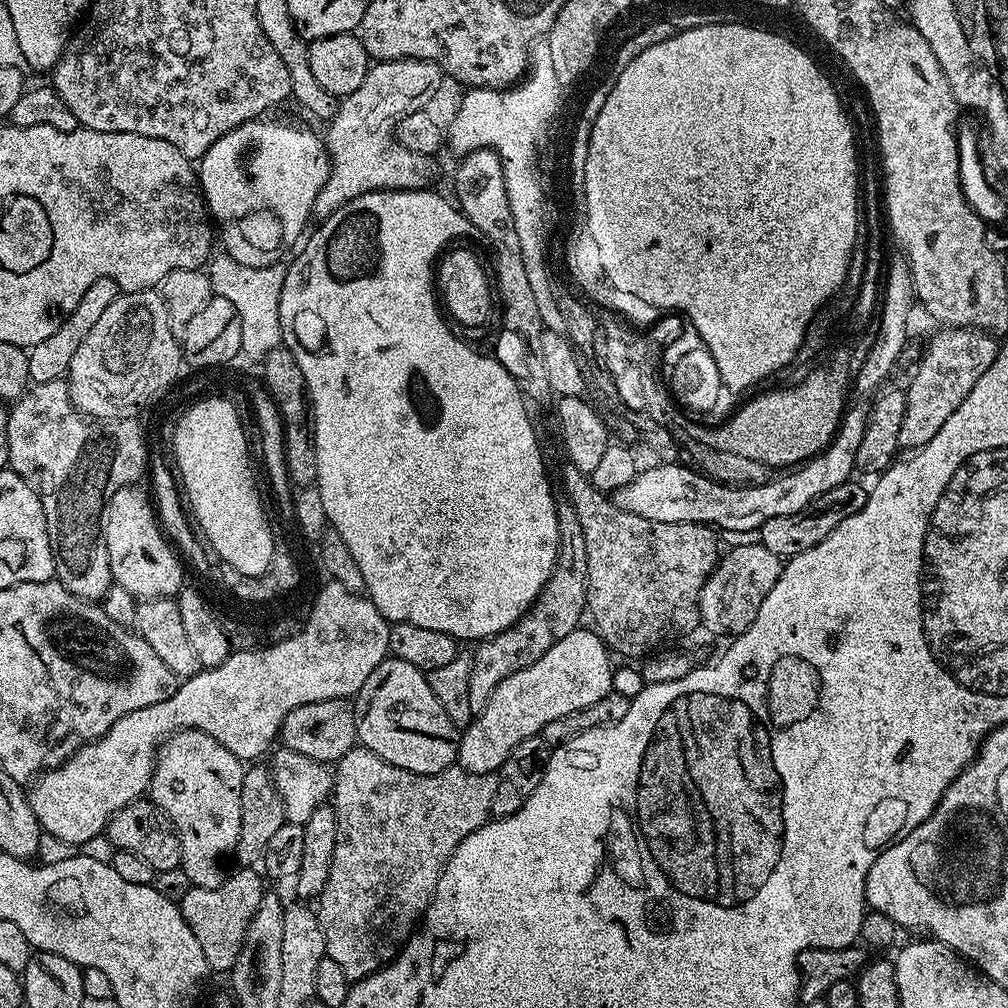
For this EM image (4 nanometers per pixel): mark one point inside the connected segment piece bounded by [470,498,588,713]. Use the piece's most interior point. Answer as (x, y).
(561, 604)

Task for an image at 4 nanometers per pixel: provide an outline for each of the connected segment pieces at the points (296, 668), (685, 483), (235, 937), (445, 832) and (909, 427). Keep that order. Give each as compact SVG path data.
M328 582L317 594L312 604L312 613L308 621L302 624L302 630L267 646L256 646L248 650L252 652L233 651L226 662L217 668L204 668L198 674L187 677L176 692L170 694L170 698L118 718L118 722L114 722L114 726L110 726L110 730L106 730L100 739L89 740L57 768L37 776L31 785L32 792L30 788L27 793L34 818L38 818L41 829L47 835L49 832L54 839L64 844L88 844L99 832L101 835L107 829L114 813L132 801L141 799L149 791L152 771L156 769L156 754L161 744L175 732L196 728L222 742L222 746L226 746L226 750L230 750L230 754L238 759L245 762L259 761L256 759L277 743L280 727L290 710L298 710L298 706L306 706L310 702L355 697L356 692L362 690L366 678L378 670L383 660L389 659L389 646L390 621L377 610L374 602L367 595Z
M849 407L840 421L835 438L823 452L804 461L795 470L785 471L767 480L762 486L736 488L733 484L719 484L684 462L656 462L653 468L645 472L644 469L637 471L634 479L626 481L611 493L610 499L622 510L654 522L707 524L716 530L725 528L728 532L755 533L763 524L770 522L770 518L803 512L823 498L826 490L834 490L834 486L842 486L853 479L858 445L862 442L862 430L866 430L867 421L868 414L863 407Z
M237 867L218 887L192 886L179 897L178 905L182 918L198 938L206 962L213 973L231 973L234 962L242 950L246 930L254 914L260 909L262 898L266 895L264 884L266 885L265 877L256 868Z
M357 746L334 764L334 783L330 803L336 812L336 825L338 826L338 842L334 846L334 854L330 862L330 878L325 882L324 889L318 897L318 915L322 934L324 935L324 951L338 966L342 966L342 974L346 974L349 982L364 980L371 972L383 968L385 964L392 963L400 955L400 949L413 932L417 931L424 912L432 902L432 895L438 886L438 878L442 878L446 862L451 858L452 851L474 830L478 830L483 824L488 823L492 813L492 803L496 792L496 776L493 774L470 774L465 768L453 766L444 772L419 776L410 770L402 770L393 764L387 764L378 754L374 754L369 748Z
M941 327L939 331L928 340L933 339L906 387L906 414L898 430L897 449L924 448L926 442L930 442L930 438L934 438L934 434L946 426L946 418L950 418L950 414L954 414L954 410L966 402L966 394L974 390L974 382L978 382L978 378L990 370L996 357L998 340L991 332L950 327Z

